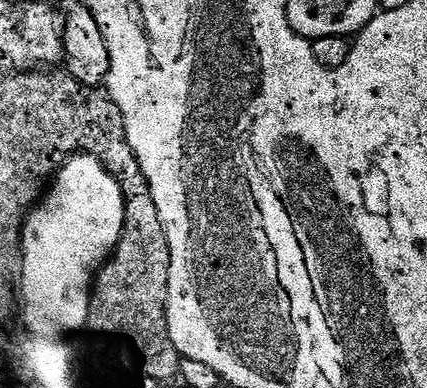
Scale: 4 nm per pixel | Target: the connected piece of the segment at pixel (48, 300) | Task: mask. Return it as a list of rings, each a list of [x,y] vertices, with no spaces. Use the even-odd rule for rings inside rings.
[[[98,155],[72,156],[23,225],[27,283],[21,299],[26,311],[63,332],[84,331],[91,319],[93,277],[118,248],[128,215],[129,200],[120,177]]]

